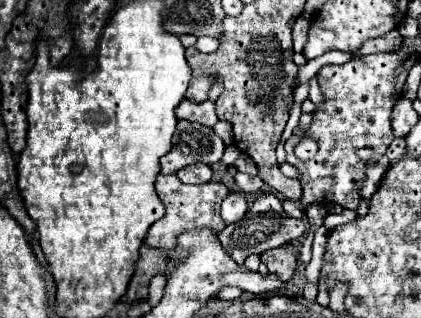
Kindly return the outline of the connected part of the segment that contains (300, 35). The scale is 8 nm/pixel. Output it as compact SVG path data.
M299 16L293 26L293 50L295 52L303 52L303 46L307 42L307 32L309 32L309 22Z

